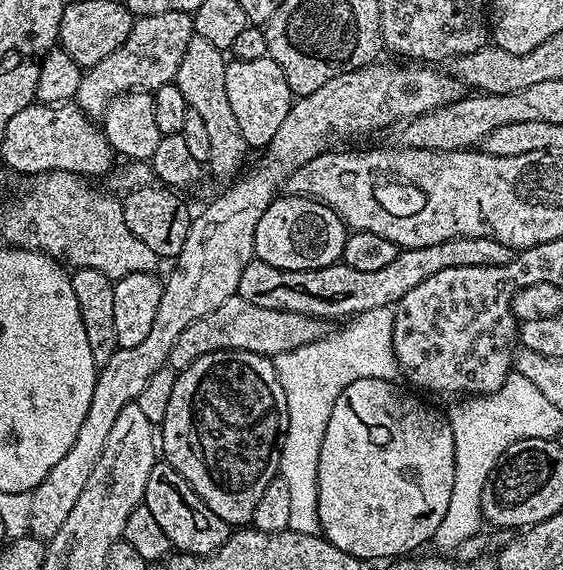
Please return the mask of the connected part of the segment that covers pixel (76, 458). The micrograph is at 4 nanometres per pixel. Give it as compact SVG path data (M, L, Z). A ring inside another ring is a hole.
M375 62L367 64L364 68L358 68L348 74L340 74L332 78L332 82L324 82L320 90L312 90L312 94L299 96L295 99L293 106L288 110L288 118L276 130L276 138L272 138L270 145L264 149L262 161L251 170L247 171L241 178L235 179L229 185L227 192L216 197L202 213L195 215L190 222L188 238L184 238L184 246L180 254L173 261L174 269L170 277L165 277L162 285L162 297L160 307L156 309L156 319L152 322L152 331L145 336L144 342L127 348L117 348L108 358L108 362L101 365L98 377L92 390L92 402L88 405L88 414L84 414L84 423L80 426L80 434L76 434L76 442L72 442L72 450L64 454L48 470L48 478L40 482L33 490L32 514L29 535L38 537L43 542L48 542L64 526L72 506L76 506L84 486L88 486L88 477L92 474L92 466L96 466L97 459L104 452L104 442L108 442L108 430L116 423L116 417L124 406L135 403L144 390L144 385L156 370L167 367L172 346L176 346L176 338L196 322L196 318L204 318L204 314L212 314L220 302L224 302L229 296L237 293L240 286L240 274L244 274L244 266L248 266L250 260L255 259L254 239L256 238L256 222L260 222L260 214L268 210L268 206L275 200L276 194L283 191L288 177L296 174L304 162L312 162L320 153L327 151L334 139L342 140L345 136L366 136L369 132L378 132L381 128L390 128L401 125L407 120L414 120L434 108L445 104L451 104L462 99L464 95L463 81L457 76L451 76L449 71L433 72L433 67L422 62L394 62L398 64L382 64Z

